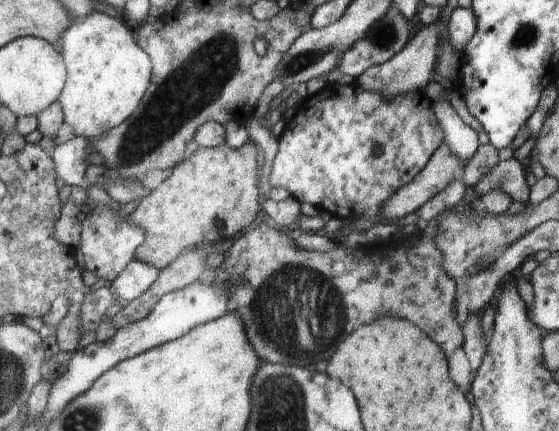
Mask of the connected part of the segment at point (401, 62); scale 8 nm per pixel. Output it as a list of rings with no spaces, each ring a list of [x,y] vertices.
[[[436,23],[425,26],[423,30],[415,34],[414,41],[399,54],[394,55],[391,61],[370,67],[365,73],[355,78],[355,83],[363,90],[381,92],[386,98],[425,89],[436,67],[435,61],[437,61],[437,56],[439,57],[443,41],[442,35],[443,32],[436,28]]]

